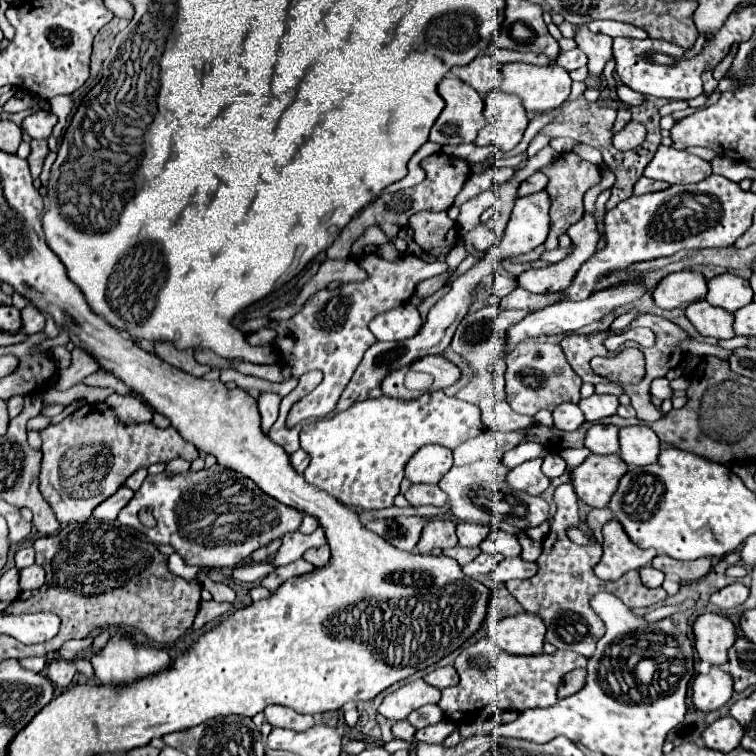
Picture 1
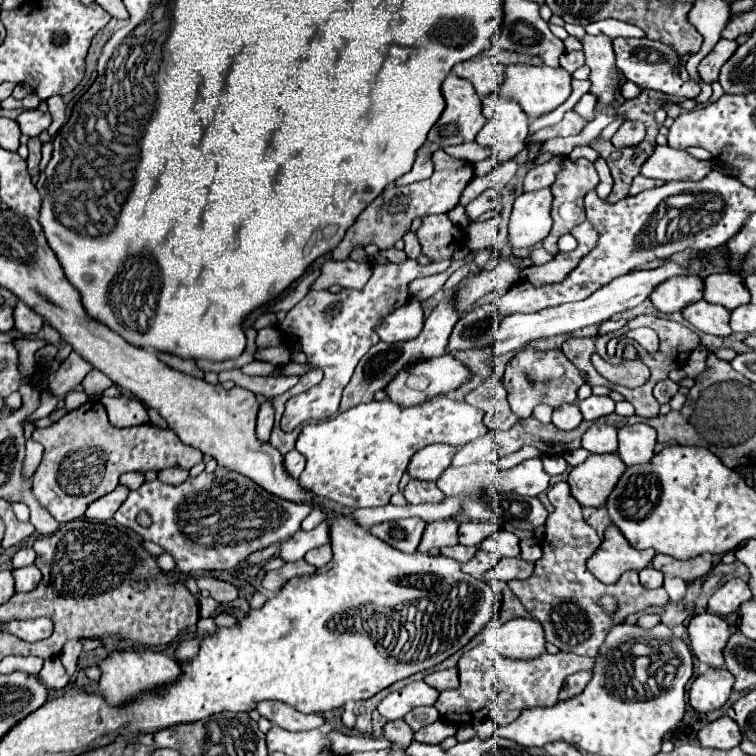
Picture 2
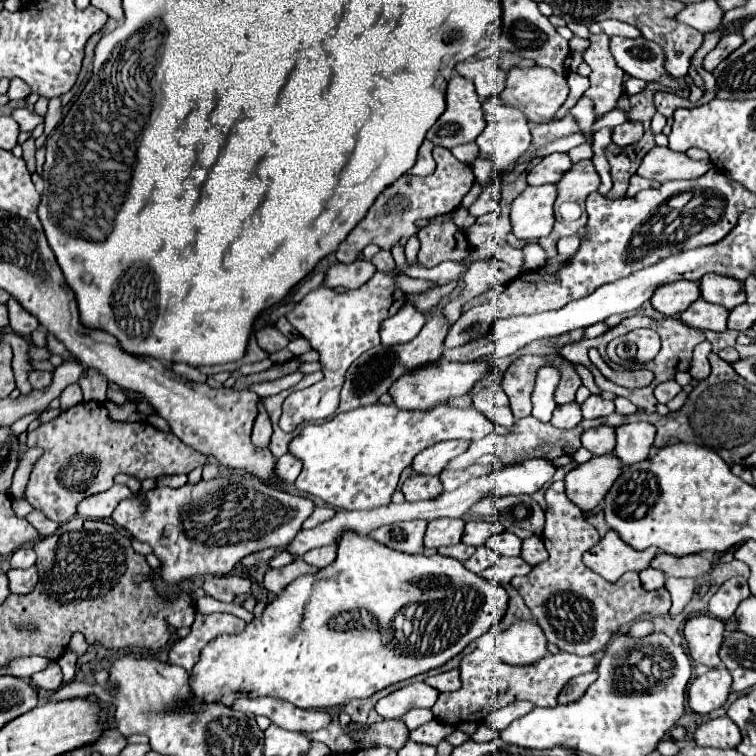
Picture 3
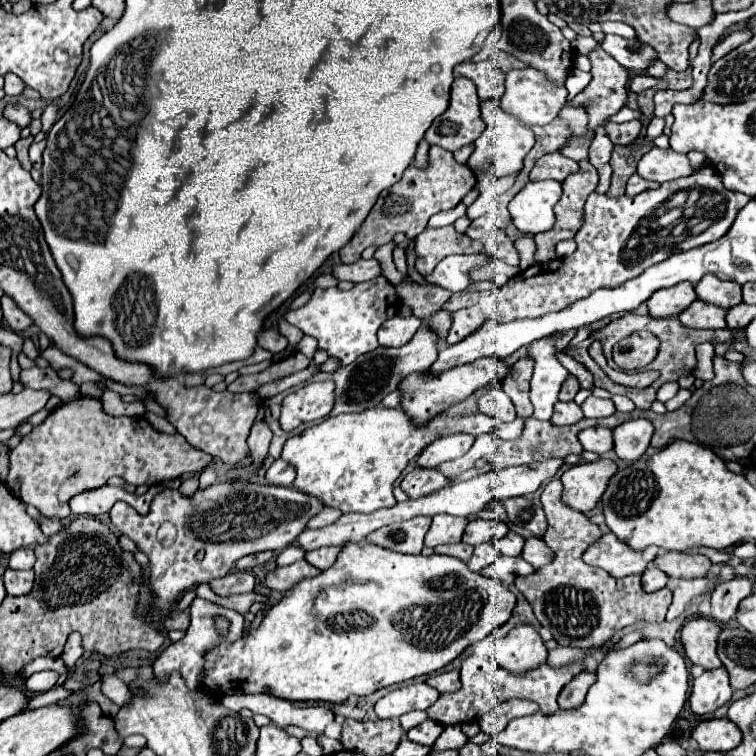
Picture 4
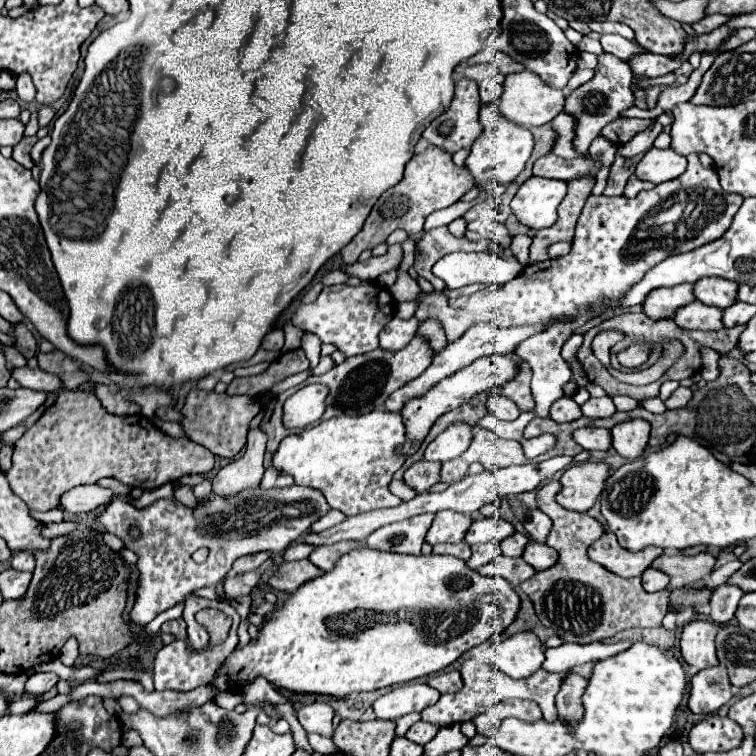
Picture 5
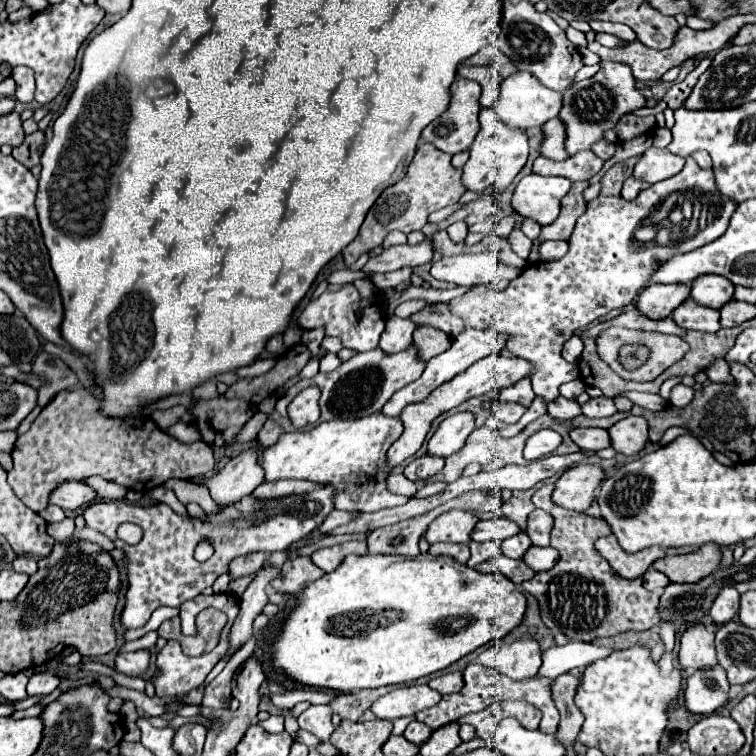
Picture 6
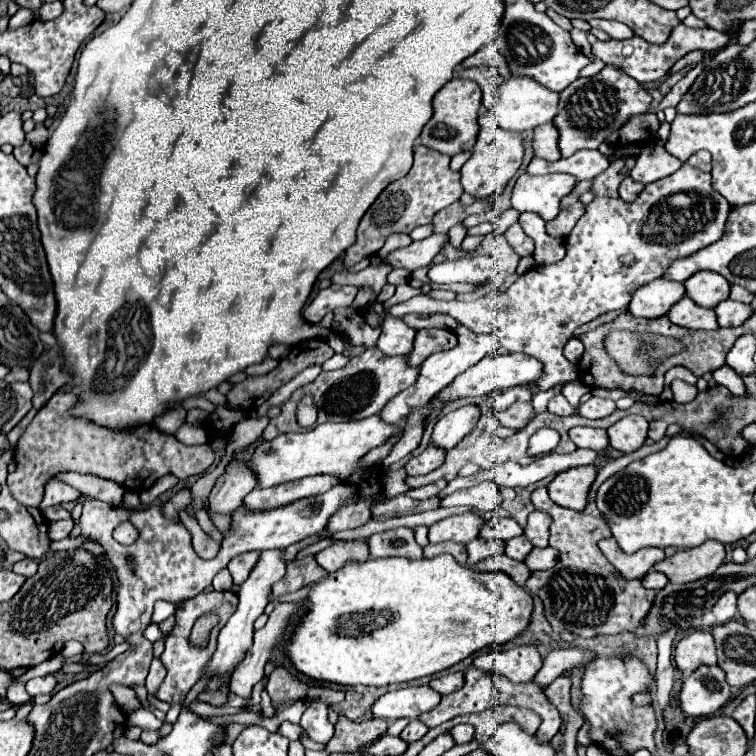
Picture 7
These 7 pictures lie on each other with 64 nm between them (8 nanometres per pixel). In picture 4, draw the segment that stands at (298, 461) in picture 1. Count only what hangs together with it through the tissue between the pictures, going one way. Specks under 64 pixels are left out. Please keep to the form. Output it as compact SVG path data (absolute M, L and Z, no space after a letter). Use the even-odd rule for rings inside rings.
M276 460L266 470L266 482L268 484L286 484L286 486L292 486L292 482L294 482L294 468L288 466L284 460Z

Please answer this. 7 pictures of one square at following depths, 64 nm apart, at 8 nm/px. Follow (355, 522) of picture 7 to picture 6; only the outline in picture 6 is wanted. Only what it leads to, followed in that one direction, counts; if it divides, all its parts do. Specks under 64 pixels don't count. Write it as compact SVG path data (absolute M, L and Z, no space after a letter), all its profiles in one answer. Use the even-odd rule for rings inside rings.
M332 510L328 514L328 518L324 520L324 524L320 524L320 532L332 532L338 526L350 524L356 516L360 516L362 512L346 512L346 510Z

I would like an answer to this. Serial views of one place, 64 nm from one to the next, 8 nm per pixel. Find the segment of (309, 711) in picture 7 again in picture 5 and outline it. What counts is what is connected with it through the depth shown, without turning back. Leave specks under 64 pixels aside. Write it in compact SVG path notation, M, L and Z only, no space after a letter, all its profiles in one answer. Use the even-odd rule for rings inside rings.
M312 702L312 704L298 708L296 714L298 714L298 722L302 724L302 728L306 732L316 732L322 736L322 734L330 734L334 730L332 728L334 710L330 708L330 704Z

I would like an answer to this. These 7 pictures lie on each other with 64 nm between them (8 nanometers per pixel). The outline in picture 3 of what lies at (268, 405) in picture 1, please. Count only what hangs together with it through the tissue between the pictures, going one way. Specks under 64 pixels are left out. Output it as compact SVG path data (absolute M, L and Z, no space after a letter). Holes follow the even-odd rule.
M266 412L258 414L256 422L254 422L254 430L252 430L252 444L256 448L268 448L270 444L270 436L272 436L272 424Z

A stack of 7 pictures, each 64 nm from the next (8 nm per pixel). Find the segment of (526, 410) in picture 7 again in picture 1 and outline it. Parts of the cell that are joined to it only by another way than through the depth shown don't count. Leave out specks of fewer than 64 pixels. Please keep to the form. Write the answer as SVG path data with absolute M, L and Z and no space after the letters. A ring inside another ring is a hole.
M486 306L484 308L484 318L476 318L476 334L454 334L450 348L454 352L458 352L460 356L464 356L470 366L476 370L474 380L462 390L458 392L458 398L470 404L476 404L482 410L482 422L498 432L512 432L518 428L526 428L528 424L534 422L534 418L530 416L520 416L516 414L508 402L506 402L506 392L504 392L504 352L506 350L506 330L510 324L522 320L528 312L524 310L510 310L506 314L502 314L502 310Z

